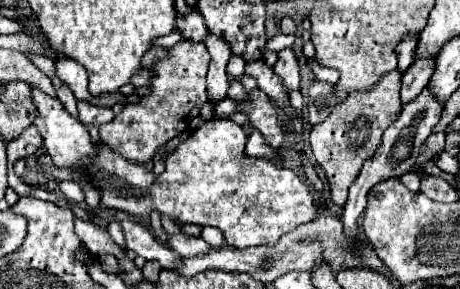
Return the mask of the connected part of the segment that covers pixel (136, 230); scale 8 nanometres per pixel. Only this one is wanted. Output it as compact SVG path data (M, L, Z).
M122 220L122 230L126 236L126 246L130 246L130 250L134 250L136 254L140 254L146 260L158 260L162 264L162 268L170 268L172 264L180 264L182 256L174 254L172 248L160 244L154 234L144 228L138 220Z

